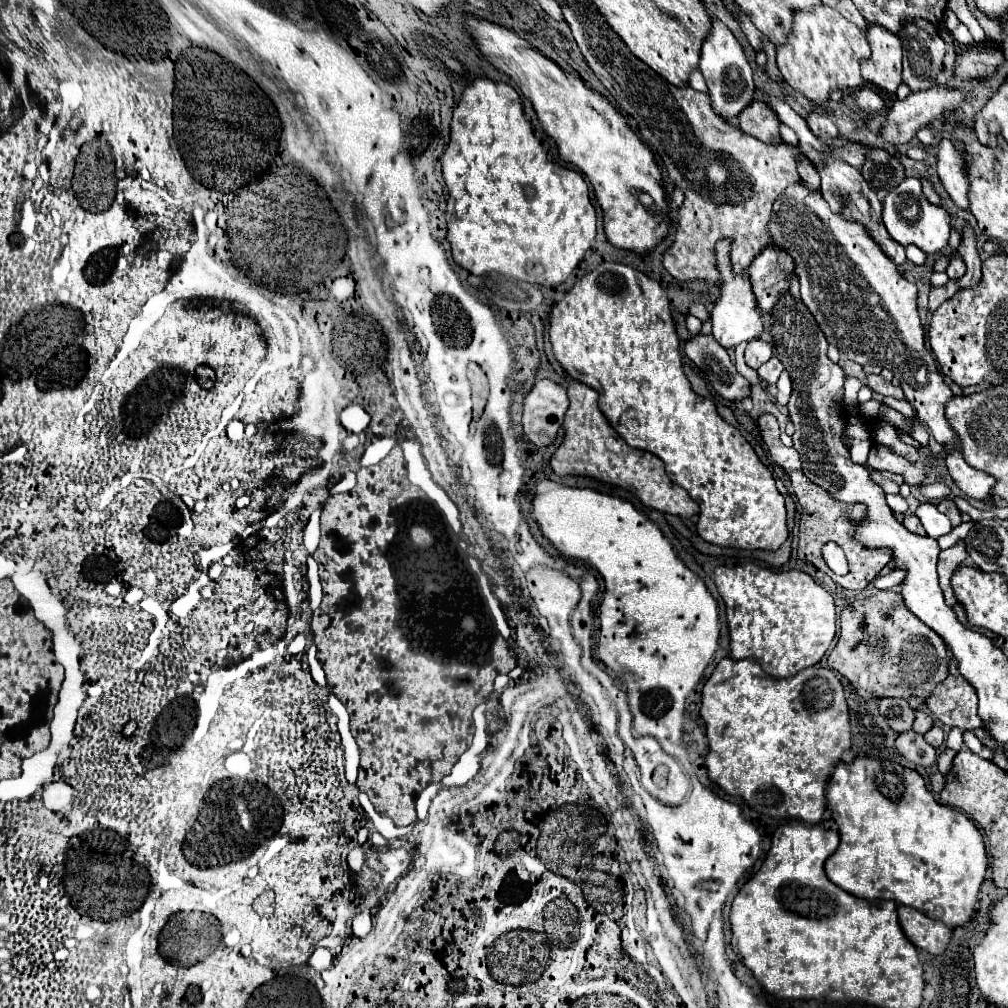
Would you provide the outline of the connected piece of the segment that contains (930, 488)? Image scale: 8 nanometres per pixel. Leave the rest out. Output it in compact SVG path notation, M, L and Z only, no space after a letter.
M943 483L917 485L917 489L919 489L919 493L921 493L923 497L927 497L927 499L943 499L943 497L947 497L947 495L951 493L951 489L949 489L947 485L943 485Z

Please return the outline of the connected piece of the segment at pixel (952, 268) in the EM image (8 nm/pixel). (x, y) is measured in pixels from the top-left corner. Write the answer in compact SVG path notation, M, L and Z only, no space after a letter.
M951 257L951 263L949 263L949 267L947 267L947 275L949 275L951 279L963 277L963 275L965 275L965 261L963 261L961 257Z

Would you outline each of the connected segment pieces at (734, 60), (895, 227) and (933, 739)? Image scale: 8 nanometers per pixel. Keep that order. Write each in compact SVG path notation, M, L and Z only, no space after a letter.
M711 17L711 29L709 29L709 33L703 41L703 47L701 47L699 69L707 81L711 105L723 119L729 121L731 117L737 117L753 101L755 83L753 83L753 75L751 75L751 65L747 63L747 57L741 49L741 43L727 29L727 25L723 25L723 21L717 17Z
M915 177L905 179L901 185L897 185L885 199L883 203L883 225L887 227L889 235L901 243L903 247L907 245L917 245L923 249L927 255L937 253L947 247L949 243L949 233L951 233L951 215L947 213L945 207L929 203L929 199L921 191L921 181Z
M933 727L933 729L929 729L929 731L925 733L925 741L927 741L929 745L933 745L935 749L939 749L939 747L943 745L943 741L945 741L945 733L943 733L943 729L941 729L941 727Z

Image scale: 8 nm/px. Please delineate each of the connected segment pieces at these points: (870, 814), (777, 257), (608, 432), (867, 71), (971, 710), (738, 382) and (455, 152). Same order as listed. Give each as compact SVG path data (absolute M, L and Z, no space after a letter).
M857 757L851 765L847 763L841 763L835 767L831 779L829 779L829 785L827 785L827 807L833 815L833 821L837 823L837 829L839 829L839 835L841 835L841 843L835 851L835 855L831 855L825 863L825 873L827 877L841 889L845 889L847 893L855 895L855 897L861 897L861 899L891 899L895 903L901 903L901 905L909 905L917 911L923 911L927 917L931 919L939 919L943 921L947 927L955 929L963 923L967 923L973 913L975 913L975 903L977 903L977 893L981 889L981 883L985 879L985 871L987 871L987 853L985 853L985 841L983 841L983 835L979 833L979 829L975 827L975 823L963 815L961 811L957 809L951 809L947 805L941 805L939 801L935 801L933 793L925 787L925 779L915 771L915 769L909 769L909 767L903 767L895 761L889 761L889 759L875 759L875 757Z
M773 243L755 257L747 275L761 311L771 311L781 293L789 289L787 273L793 273L793 269L793 259Z
M569 381L567 395L571 403L563 421L565 437L551 457L551 469L557 475L585 475L611 485L619 485L623 489L635 491L635 495L647 507L653 507L663 513L679 517L691 517L699 513L699 505L689 497L689 493L669 481L669 477L665 475L665 465L657 455L629 447L625 439L621 439L621 435L609 425L609 421L605 419L605 415L597 405L595 389L579 381Z
M869 25L865 33L871 45L871 57L861 63L861 75L879 89L895 93L901 85L903 45L895 33L879 25Z
M955 659L949 663L949 677L927 699L927 707L948 727L955 726L964 731L981 727L976 691L959 675Z
M697 333L691 337L685 343L685 355L705 373L707 381L723 399L741 401L751 393L747 379L737 373L729 353L713 335Z
M477 79L467 91L463 91L463 97L453 111L450 141L441 163L449 191L445 211L447 241L451 243L457 265L473 275L495 271L533 285L557 287L581 263L585 251L595 239L597 223L587 183L581 173L565 167L559 171L559 167L547 159L533 127L523 115L521 99L511 85Z

